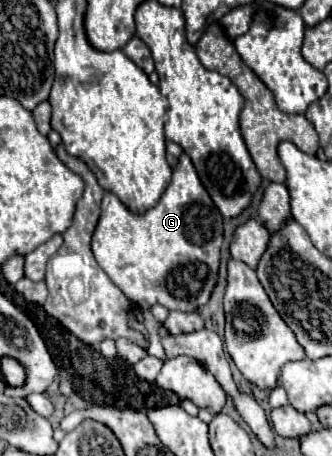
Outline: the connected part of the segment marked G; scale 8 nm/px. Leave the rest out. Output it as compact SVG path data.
M183 152L159 202L143 214L131 212L113 192L105 192L91 250L105 274L141 310L161 304L169 310L199 310L211 296L219 270L223 218Z

